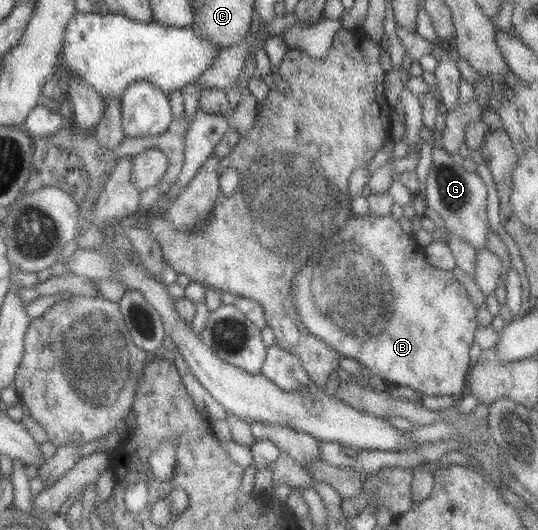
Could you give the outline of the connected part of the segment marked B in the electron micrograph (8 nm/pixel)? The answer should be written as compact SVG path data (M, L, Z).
M352 213L347 219L345 227L340 231L340 237L336 237L336 245L332 245L332 249L324 249L324 253L320 253L320 257L316 257L316 261L312 261L312 265L304 265L304 269L300 269L300 271L297 269L290 288L290 297L292 297L292 305L296 309L298 319L308 333L326 344L330 350L340 354L342 358L350 358L358 364L360 363L366 368L368 375L377 375L386 385L394 384L412 389L426 397L448 395L456 398L456 395L462 395L462 391L466 388L467 372L472 365L469 361L468 352L474 341L474 331L478 327L476 309L452 272L435 269L428 265L422 249L423 247L416 238L402 231L397 220L394 220L390 214L376 217L369 213L369 215L358 217Z

